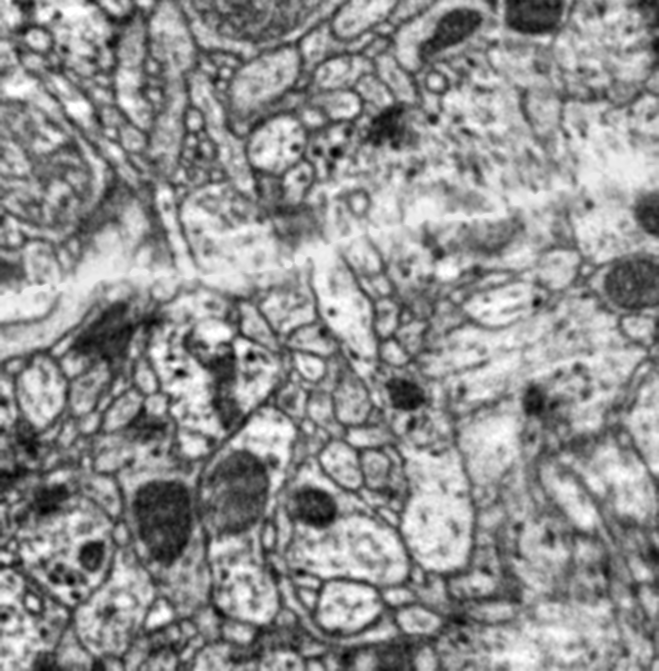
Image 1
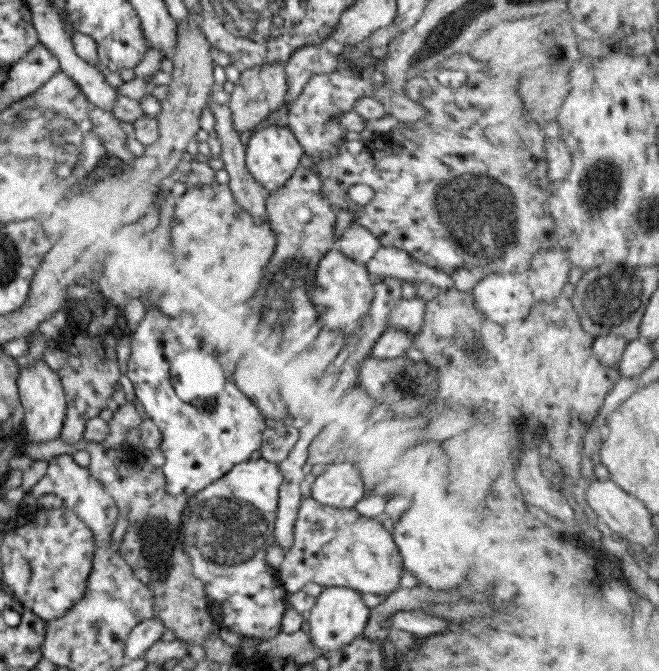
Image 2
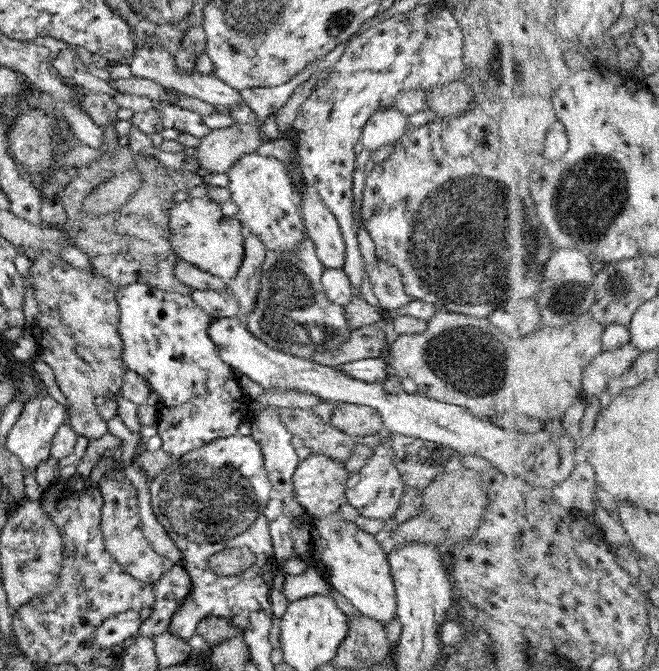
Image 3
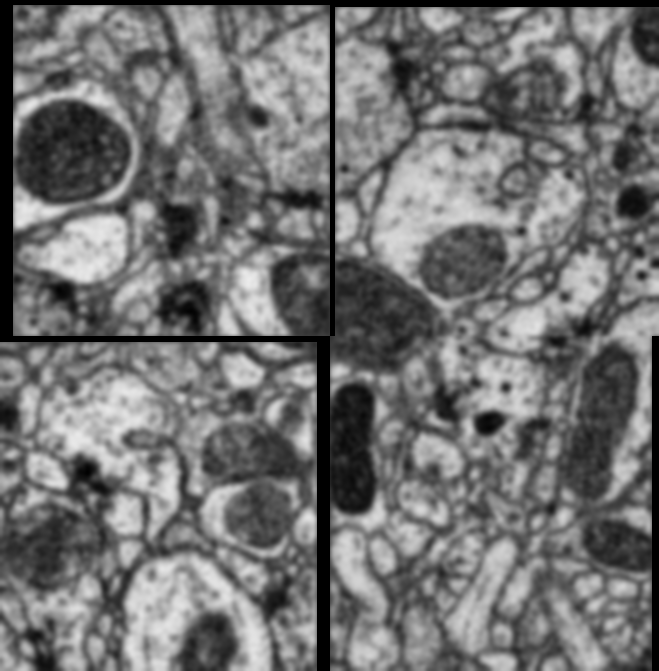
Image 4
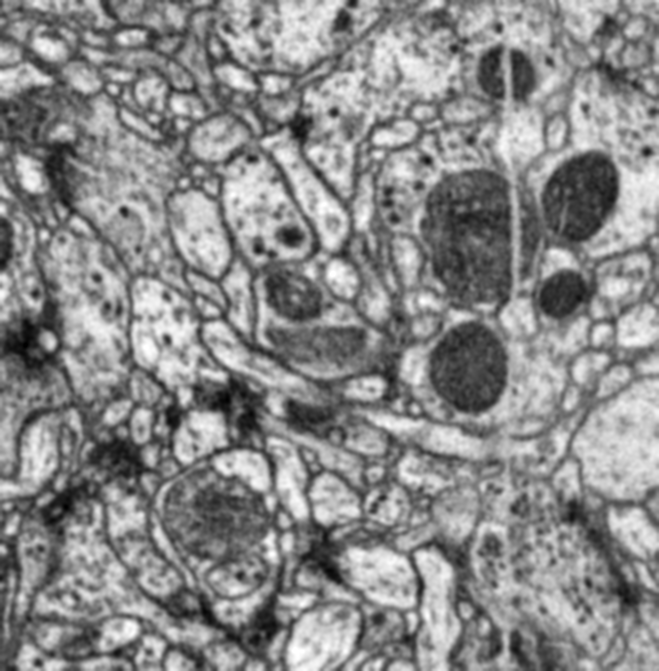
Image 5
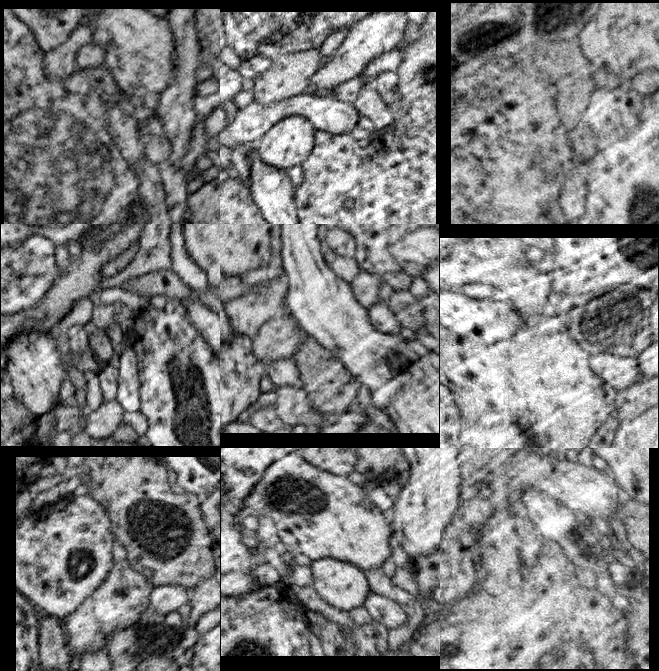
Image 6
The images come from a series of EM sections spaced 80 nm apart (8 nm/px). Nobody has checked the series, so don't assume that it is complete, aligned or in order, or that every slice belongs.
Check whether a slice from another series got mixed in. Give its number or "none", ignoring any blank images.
4

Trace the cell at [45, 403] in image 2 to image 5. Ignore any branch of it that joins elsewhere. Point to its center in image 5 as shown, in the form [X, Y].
[38, 447]

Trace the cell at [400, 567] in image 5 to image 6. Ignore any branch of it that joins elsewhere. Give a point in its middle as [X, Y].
[318, 515]

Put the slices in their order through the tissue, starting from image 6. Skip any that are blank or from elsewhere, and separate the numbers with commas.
6, 1, 2, 3, 5

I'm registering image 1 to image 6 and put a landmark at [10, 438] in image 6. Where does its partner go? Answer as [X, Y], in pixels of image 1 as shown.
[13, 445]

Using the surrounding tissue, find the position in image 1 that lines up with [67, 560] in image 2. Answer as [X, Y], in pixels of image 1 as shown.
[81, 549]

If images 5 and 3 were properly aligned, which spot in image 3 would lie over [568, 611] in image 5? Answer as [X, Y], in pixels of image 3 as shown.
[595, 627]

